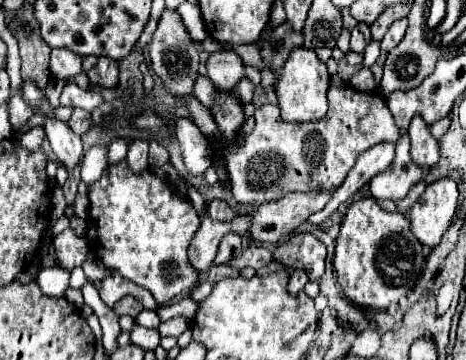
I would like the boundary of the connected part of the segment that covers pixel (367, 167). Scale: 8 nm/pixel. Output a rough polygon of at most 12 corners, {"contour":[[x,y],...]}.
{"contour":[[378,144],[358,158],[330,202],[308,220],[324,222],[372,176],[386,170],[394,144]]}

